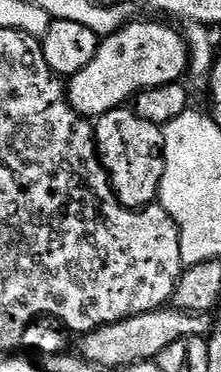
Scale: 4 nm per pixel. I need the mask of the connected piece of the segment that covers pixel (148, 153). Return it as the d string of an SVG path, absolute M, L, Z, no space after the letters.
M119 108L109 110L107 114L97 119L94 139L98 145L98 156L102 160L102 167L108 172L110 183L118 194L118 199L130 210L141 210L151 205L158 197L158 189L166 167L166 145L162 139L162 127L144 120L132 108Z

